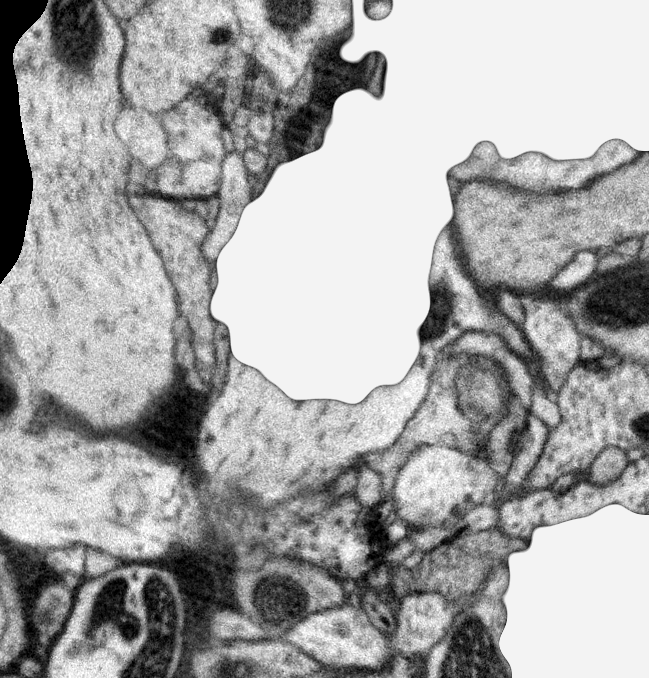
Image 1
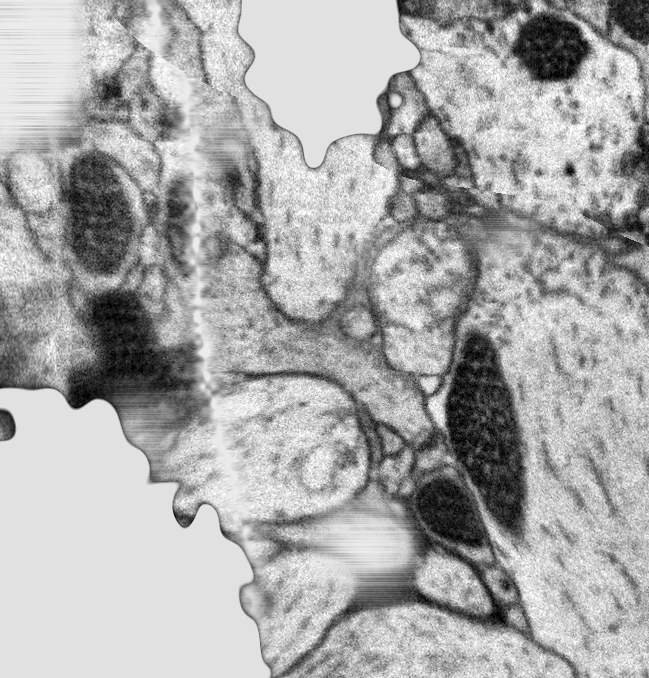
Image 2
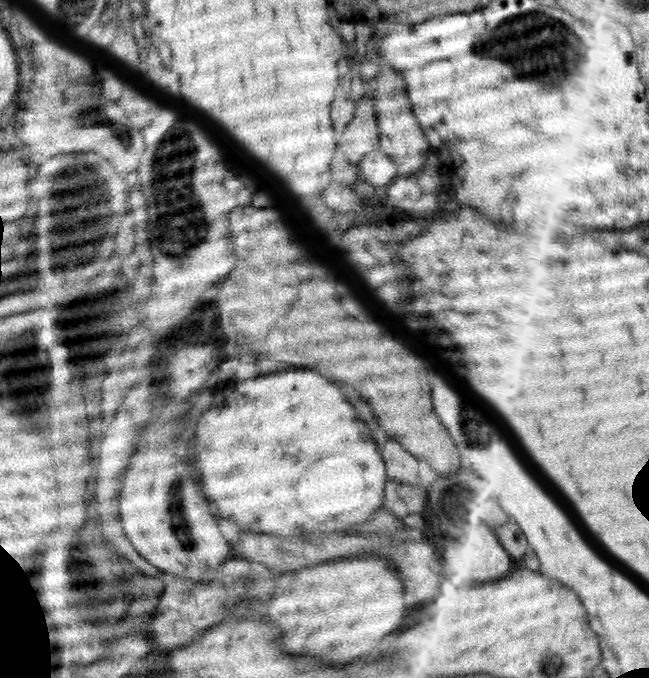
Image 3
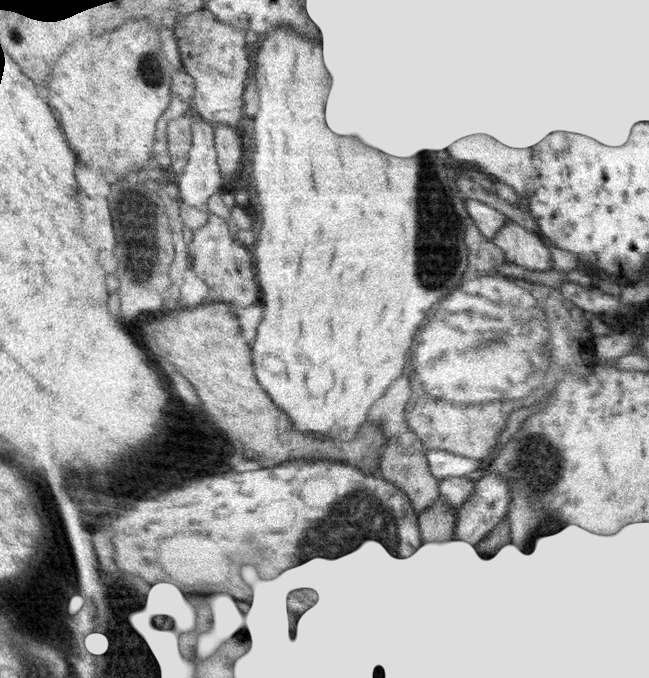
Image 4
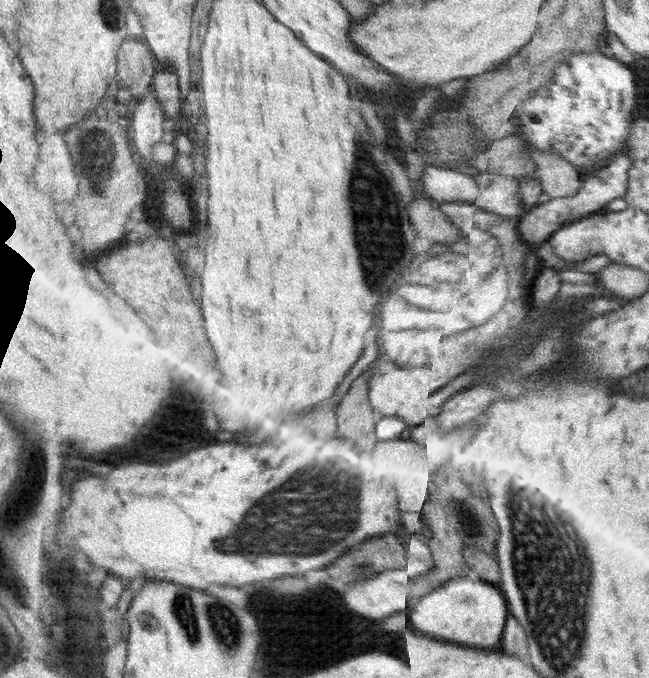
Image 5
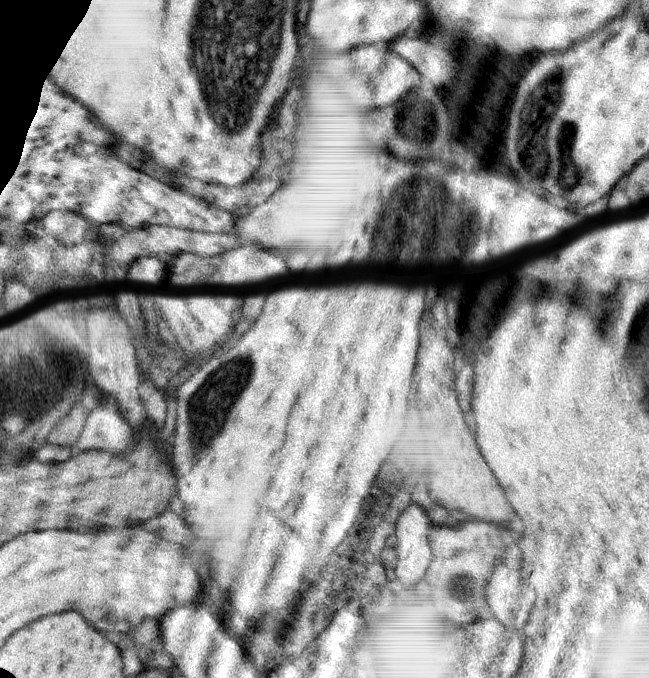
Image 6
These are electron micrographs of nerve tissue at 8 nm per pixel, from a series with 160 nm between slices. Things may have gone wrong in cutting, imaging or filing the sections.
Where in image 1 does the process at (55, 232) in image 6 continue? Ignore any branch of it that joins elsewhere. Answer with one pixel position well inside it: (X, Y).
(609, 467)

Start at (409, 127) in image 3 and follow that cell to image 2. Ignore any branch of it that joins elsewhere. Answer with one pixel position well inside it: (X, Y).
(436, 148)

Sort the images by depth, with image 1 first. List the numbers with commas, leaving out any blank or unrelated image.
1, 6, 5, 4, 2, 3

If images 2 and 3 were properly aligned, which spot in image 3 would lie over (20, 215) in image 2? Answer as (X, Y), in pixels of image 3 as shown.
(7, 219)

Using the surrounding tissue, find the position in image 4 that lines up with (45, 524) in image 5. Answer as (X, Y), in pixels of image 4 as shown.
(82, 565)

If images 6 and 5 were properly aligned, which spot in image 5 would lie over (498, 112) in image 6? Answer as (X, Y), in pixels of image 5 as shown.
(273, 631)

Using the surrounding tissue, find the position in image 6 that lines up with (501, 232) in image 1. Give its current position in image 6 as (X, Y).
(150, 467)

